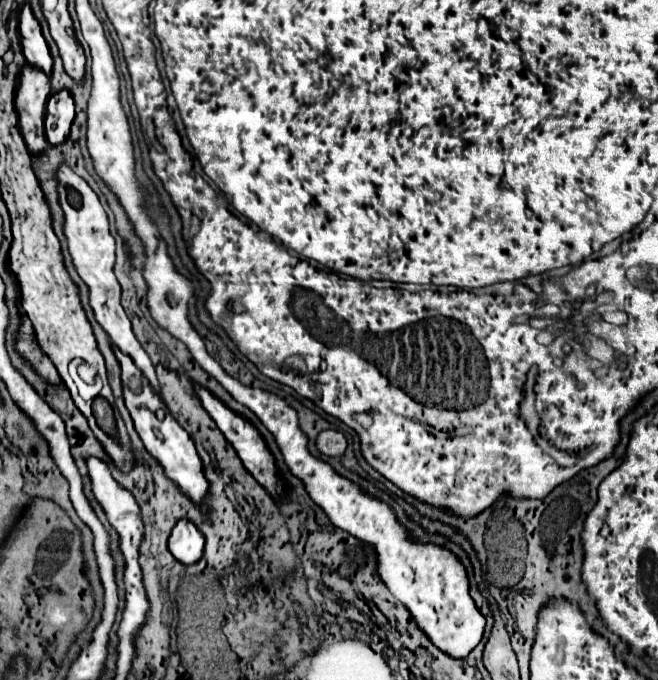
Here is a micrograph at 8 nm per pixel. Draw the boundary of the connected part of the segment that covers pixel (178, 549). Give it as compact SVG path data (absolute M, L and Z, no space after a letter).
M182 520L180 524L174 526L174 530L168 538L168 548L174 554L174 558L178 558L178 562L194 564L202 558L204 536L192 522Z

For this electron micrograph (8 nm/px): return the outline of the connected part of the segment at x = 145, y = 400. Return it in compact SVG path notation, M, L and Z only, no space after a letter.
M112 346L112 350L114 350L114 356L120 362L120 370L122 370L122 388L124 388L126 408L130 410L136 432L140 434L146 450L162 464L164 474L172 482L176 482L194 504L198 504L204 510L206 508L206 494L208 494L208 480L204 478L202 462L200 462L200 456L194 448L190 434L172 418L162 396L156 390L152 390L152 386L144 378L144 374L140 374L140 370L136 370L132 358L128 358L126 354L120 354L120 350L116 350L116 346Z

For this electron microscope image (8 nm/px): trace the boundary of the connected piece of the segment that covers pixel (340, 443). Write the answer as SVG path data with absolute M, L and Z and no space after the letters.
M324 430L316 438L316 450L324 456L342 456L346 450L346 438L336 430Z

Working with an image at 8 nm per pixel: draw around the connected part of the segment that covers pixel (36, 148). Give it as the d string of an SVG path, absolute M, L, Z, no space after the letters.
M24 66L20 70L16 88L16 110L22 136L32 152L40 152L48 146L44 136L46 102L50 98L50 76L36 70L36 66Z

